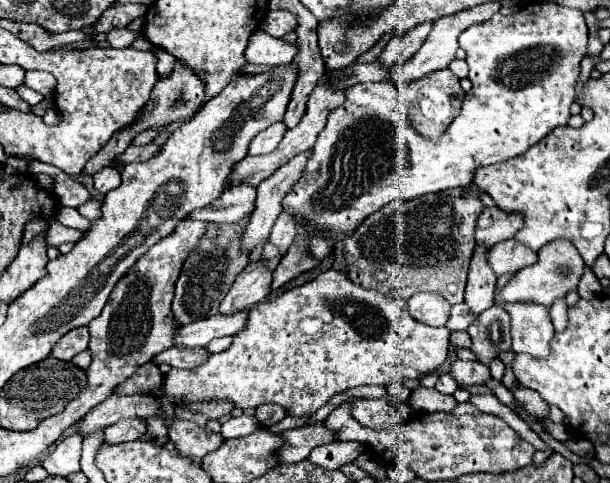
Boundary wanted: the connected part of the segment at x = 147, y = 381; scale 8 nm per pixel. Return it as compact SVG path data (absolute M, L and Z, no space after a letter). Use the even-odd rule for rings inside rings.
M155 363L143 365L141 369L137 369L137 373L133 373L133 377L129 377L125 383L121 383L115 393L117 395L133 395L133 393L151 393L153 389L157 389L161 385L163 373L159 371L159 367Z

